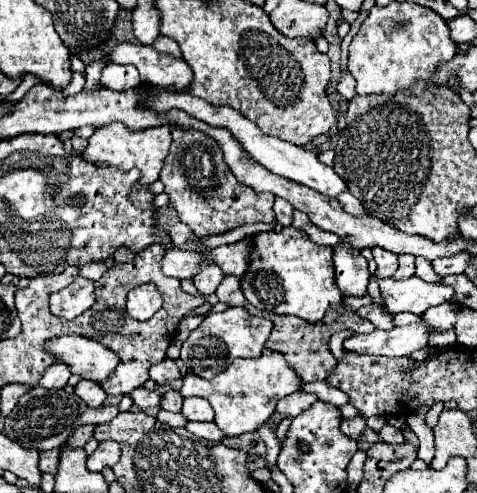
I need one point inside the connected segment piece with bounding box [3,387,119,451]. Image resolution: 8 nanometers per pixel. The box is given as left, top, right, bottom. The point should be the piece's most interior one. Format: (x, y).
(43, 419)

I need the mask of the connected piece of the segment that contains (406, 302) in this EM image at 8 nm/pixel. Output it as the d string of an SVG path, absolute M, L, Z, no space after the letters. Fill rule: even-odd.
M407 277L407 279L377 279L379 291L383 295L383 301L391 313L425 313L429 307L441 305L445 301L453 301L453 289L447 285L433 285L425 283L419 277Z

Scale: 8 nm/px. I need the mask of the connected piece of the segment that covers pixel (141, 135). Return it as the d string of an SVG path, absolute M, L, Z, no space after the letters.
M109 123L109 125L99 127L93 133L93 137L89 139L89 147L83 151L83 159L91 161L95 165L101 165L101 167L117 167L121 171L137 167L143 173L143 177L141 177L143 185L149 185L159 179L159 171L163 167L163 159L169 153L169 145L171 145L169 125L131 131L123 123Z

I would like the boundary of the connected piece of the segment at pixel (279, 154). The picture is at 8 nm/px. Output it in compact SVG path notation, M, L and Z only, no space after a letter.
M153 89L145 97L145 101L139 101L139 107L151 109L155 113L169 113L171 109L179 109L179 111L185 111L189 117L207 123L209 127L227 129L239 141L239 145L255 161L259 161L265 169L269 169L271 173L281 175L285 179L291 179L295 183L307 185L307 187L311 187L311 189L315 189L315 191L319 191L319 193L323 193L327 197L339 197L339 193L343 193L343 189L347 189L345 181L333 171L333 167L323 165L317 159L317 153L315 151L305 151L305 149L301 149L297 145L291 145L287 141L281 141L277 137L271 137L271 135L261 133L253 121L249 121L247 117L243 117L239 111L235 111L231 107L215 107L215 105L209 105L207 101L203 101L199 97L193 97L189 93L169 93L169 91L153 91Z

